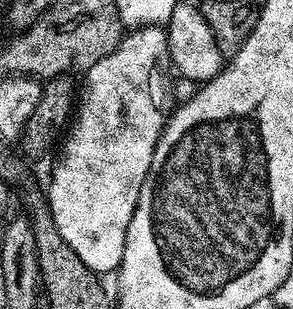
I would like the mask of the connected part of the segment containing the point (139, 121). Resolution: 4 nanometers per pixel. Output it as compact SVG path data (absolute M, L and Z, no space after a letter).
M159 26L128 31L113 54L105 54L101 62L87 69L85 79L77 100L77 115L62 141L63 153L51 172L51 185L46 185L45 191L53 222L57 222L61 238L69 242L77 258L81 258L89 270L114 273L123 260L129 222L169 115L167 100L169 104L173 96L173 67L166 31Z

